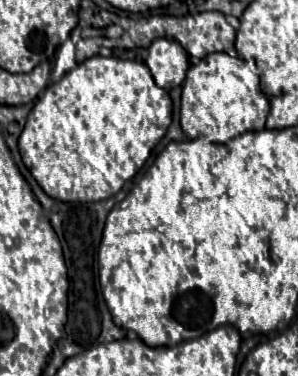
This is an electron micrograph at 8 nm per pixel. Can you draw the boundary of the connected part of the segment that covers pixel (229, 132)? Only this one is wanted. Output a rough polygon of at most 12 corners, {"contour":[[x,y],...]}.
{"contour":[[210,53],[182,85],[184,141],[262,131],[258,68]]}

